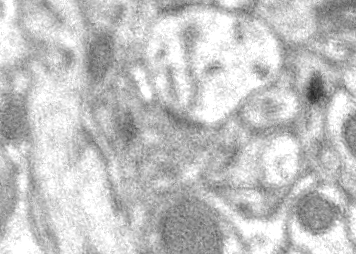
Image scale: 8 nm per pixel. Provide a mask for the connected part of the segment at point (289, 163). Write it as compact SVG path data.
M291 129L282 130L274 135L260 156L261 187L292 186L300 176L301 156L300 143Z

